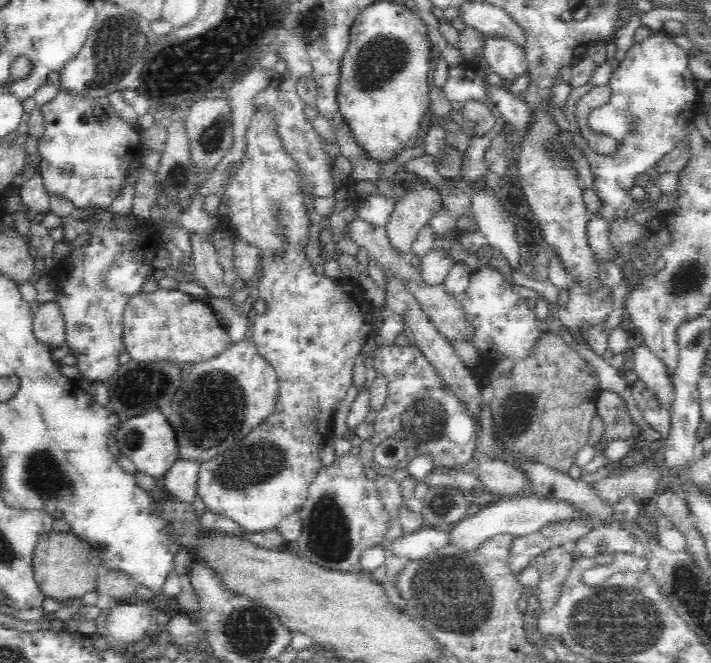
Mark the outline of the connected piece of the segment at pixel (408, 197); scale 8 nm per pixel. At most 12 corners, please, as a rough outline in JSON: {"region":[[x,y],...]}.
{"region":[[406,178],[385,229],[397,253],[410,246],[440,210],[428,178]]}

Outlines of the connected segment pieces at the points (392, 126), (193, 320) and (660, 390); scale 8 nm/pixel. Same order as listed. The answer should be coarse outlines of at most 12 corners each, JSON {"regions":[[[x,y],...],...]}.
{"regions":[[[371,4],[350,29],[336,104],[379,164],[430,110],[427,26]],[[178,289],[131,296],[125,350],[190,366],[233,344],[211,306]],[[643,339],[628,349],[637,378],[664,406],[675,394],[662,361]]]}

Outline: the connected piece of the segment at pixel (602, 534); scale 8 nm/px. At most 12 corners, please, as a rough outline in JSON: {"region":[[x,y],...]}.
{"region":[[619,526],[596,527],[573,557],[630,554],[635,541]]}

